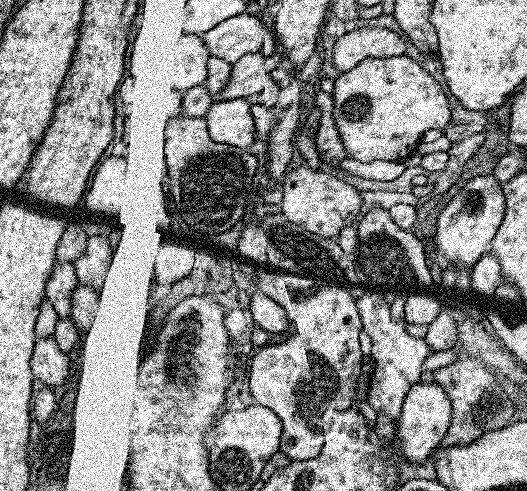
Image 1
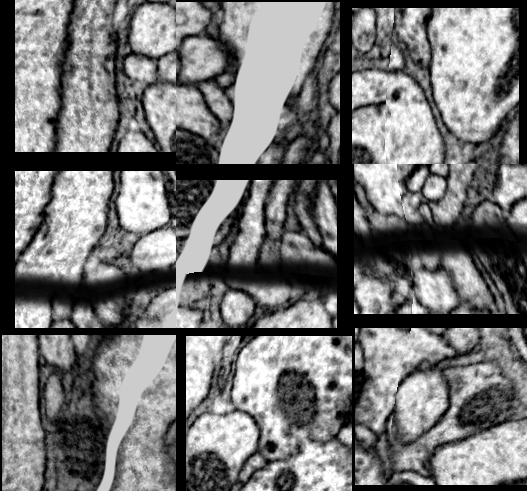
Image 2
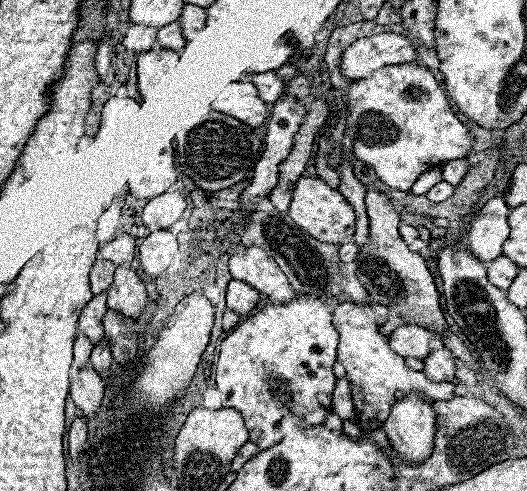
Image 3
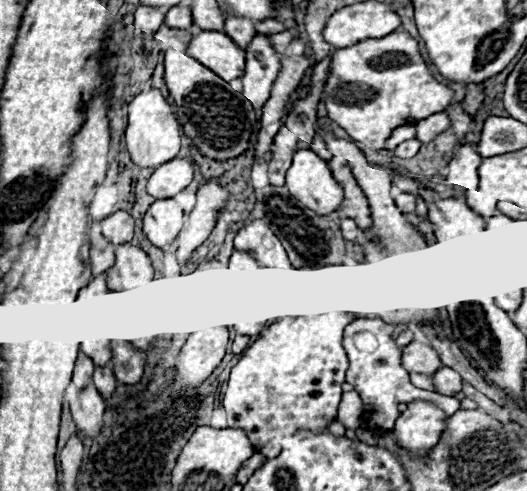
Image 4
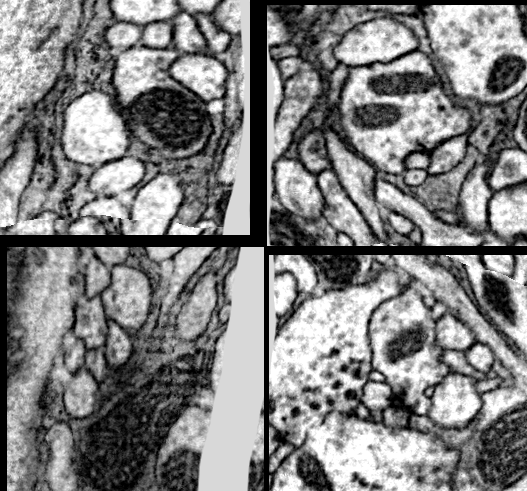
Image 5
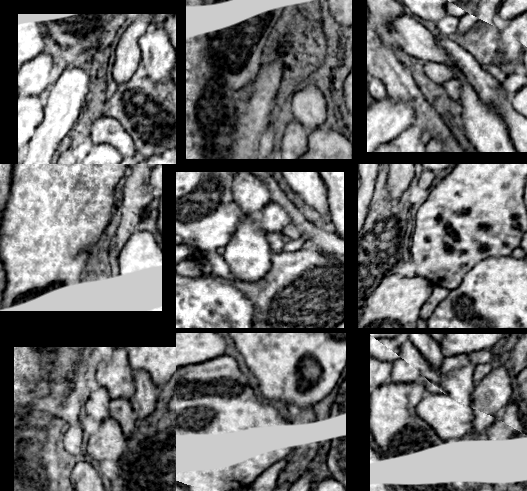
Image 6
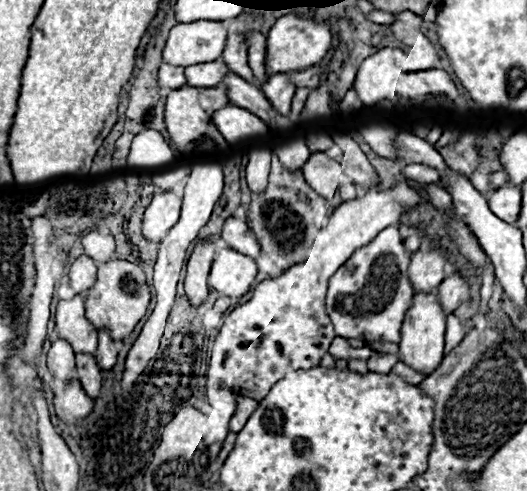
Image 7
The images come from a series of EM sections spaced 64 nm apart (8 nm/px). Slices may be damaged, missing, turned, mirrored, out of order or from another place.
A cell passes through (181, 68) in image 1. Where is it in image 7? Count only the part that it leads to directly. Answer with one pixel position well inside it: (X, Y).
(199, 43)

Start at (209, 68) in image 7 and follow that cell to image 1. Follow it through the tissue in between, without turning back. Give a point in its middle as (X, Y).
(197, 102)

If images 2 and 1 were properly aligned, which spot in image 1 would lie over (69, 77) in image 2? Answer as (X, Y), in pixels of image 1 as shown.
(72, 97)

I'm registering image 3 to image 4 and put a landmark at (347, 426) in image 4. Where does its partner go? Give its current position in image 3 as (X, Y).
(341, 411)

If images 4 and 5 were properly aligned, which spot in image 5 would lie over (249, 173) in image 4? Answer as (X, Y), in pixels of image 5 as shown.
(203, 176)

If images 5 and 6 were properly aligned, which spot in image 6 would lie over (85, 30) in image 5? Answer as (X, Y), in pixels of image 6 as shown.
(128, 172)

